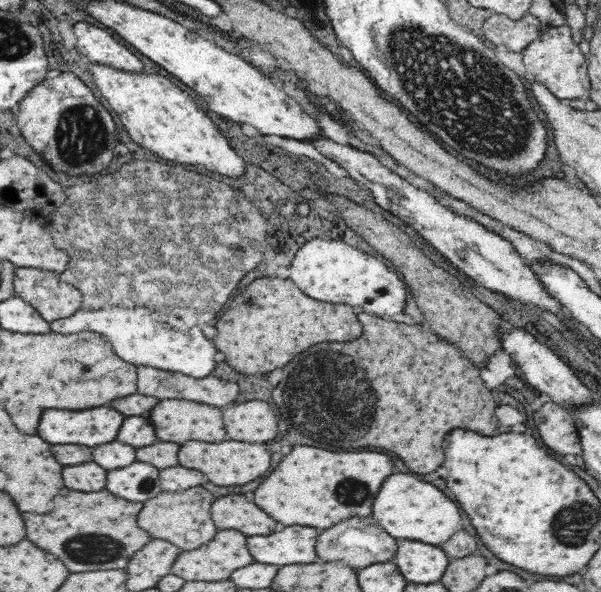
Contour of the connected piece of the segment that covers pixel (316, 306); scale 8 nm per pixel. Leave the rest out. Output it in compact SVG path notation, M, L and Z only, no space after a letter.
M279 277L255 279L253 284L249 284L229 304L229 310L217 320L216 328L217 335L212 338L213 342L227 356L227 362L243 374L271 372L275 368L283 368L295 354L307 350L313 344L319 344L325 340L352 341L359 338L362 333L358 312L352 306L315 300L299 289L290 278L281 279Z

